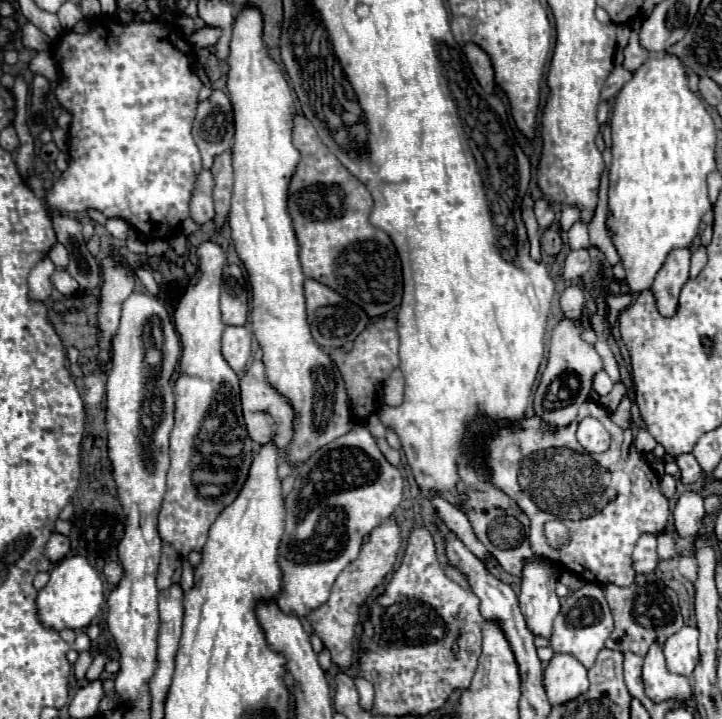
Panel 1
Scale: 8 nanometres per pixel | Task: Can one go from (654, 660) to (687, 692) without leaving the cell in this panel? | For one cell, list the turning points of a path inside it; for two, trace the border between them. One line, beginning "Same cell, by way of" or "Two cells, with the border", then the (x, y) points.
Same cell, by way of (669, 680)

